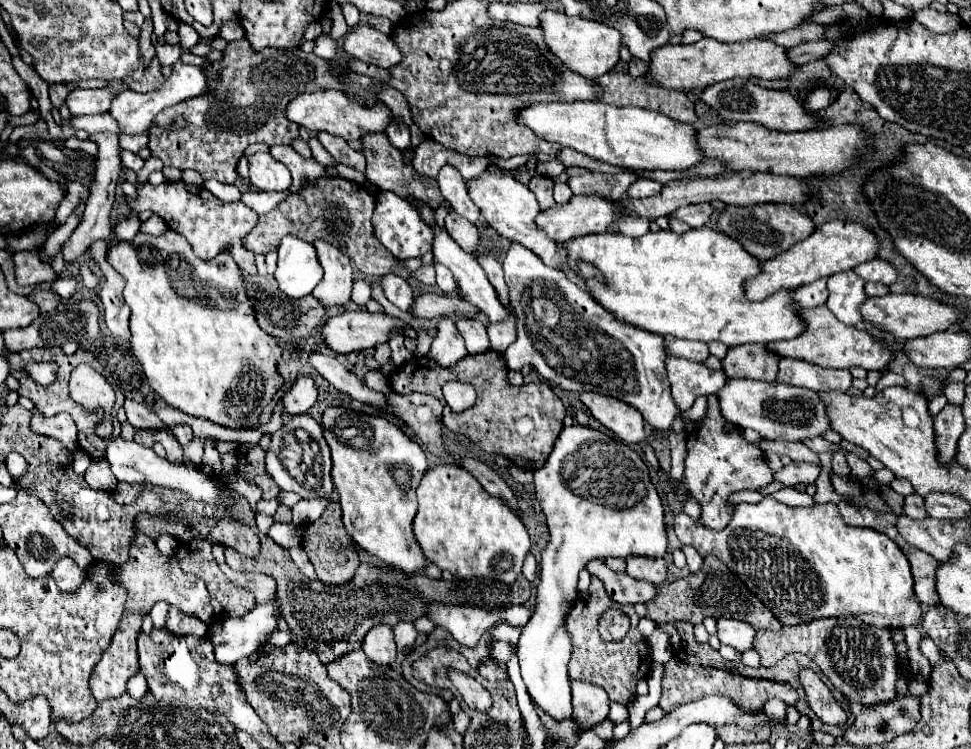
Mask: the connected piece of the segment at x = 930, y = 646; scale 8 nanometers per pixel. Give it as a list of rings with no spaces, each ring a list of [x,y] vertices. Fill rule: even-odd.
[[[924,637],[924,639],[920,641],[920,649],[922,649],[922,653],[930,659],[930,663],[932,663],[932,665],[934,665],[934,663],[938,663],[938,661],[942,659],[940,649],[936,647],[936,643],[934,643],[930,637]]]

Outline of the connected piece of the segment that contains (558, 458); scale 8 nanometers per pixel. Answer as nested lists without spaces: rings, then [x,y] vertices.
[[[572,425],[564,427],[562,435],[556,439],[550,457],[542,469],[534,471],[536,499],[542,505],[546,523],[550,529],[550,543],[542,551],[540,561],[540,579],[536,587],[536,605],[532,619],[526,623],[520,641],[518,641],[518,659],[522,669],[522,679],[528,687],[530,697],[554,719],[570,719],[570,679],[568,679],[568,661],[572,655],[572,637],[564,627],[564,617],[572,609],[579,597],[576,583],[580,569],[592,559],[606,557],[664,557],[668,549],[668,535],[664,525],[664,507],[650,481],[648,467],[636,451],[632,451],[624,441],[610,439],[610,435]]]

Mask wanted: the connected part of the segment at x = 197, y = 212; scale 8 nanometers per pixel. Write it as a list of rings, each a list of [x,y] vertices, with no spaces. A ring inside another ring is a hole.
[[[166,181],[162,185],[144,183],[138,189],[138,199],[134,201],[128,199],[128,205],[136,213],[150,209],[152,213],[160,215],[168,223],[168,227],[180,231],[192,243],[192,249],[196,255],[200,255],[200,259],[216,257],[220,253],[218,245],[222,243],[230,243],[230,241],[242,243],[242,237],[256,225],[256,217],[258,217],[258,213],[246,207],[242,201],[226,203],[214,197],[208,189],[186,185],[182,181]]]

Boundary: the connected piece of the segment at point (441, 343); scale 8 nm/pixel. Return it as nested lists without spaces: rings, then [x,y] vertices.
[[[450,317],[438,321],[438,335],[432,341],[428,357],[440,363],[440,367],[452,367],[468,355],[462,335],[456,331],[456,325]]]

